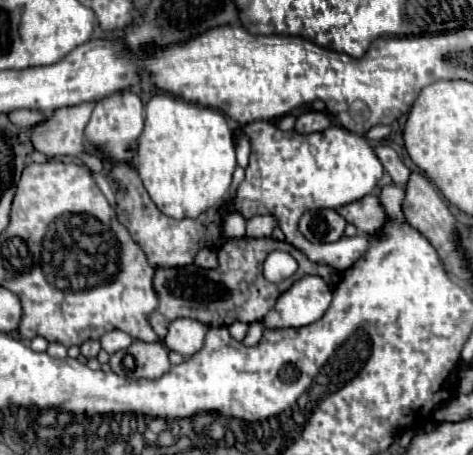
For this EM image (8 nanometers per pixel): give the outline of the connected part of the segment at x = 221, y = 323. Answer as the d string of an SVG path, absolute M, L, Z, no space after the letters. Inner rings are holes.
M250 237L228 239L218 251L218 259L220 259L220 265L216 269L200 269L200 267L194 269L194 265L156 269L154 287L156 287L156 293L160 295L160 305L152 313L150 323L154 331L158 333L160 341L164 341L168 333L168 325L178 317L190 317L208 327L230 327L236 321L254 323L254 321L260 321L274 307L278 295L284 293L296 279L304 275L318 275L326 281L330 289L334 289L342 275L338 269L330 265L320 265L320 263L310 261L294 245L286 241L274 241L274 239L250 239ZM274 249L288 251L290 255L294 255L294 259L300 265L296 271L296 277L290 277L282 283L270 283L264 279L262 263L266 255Z

